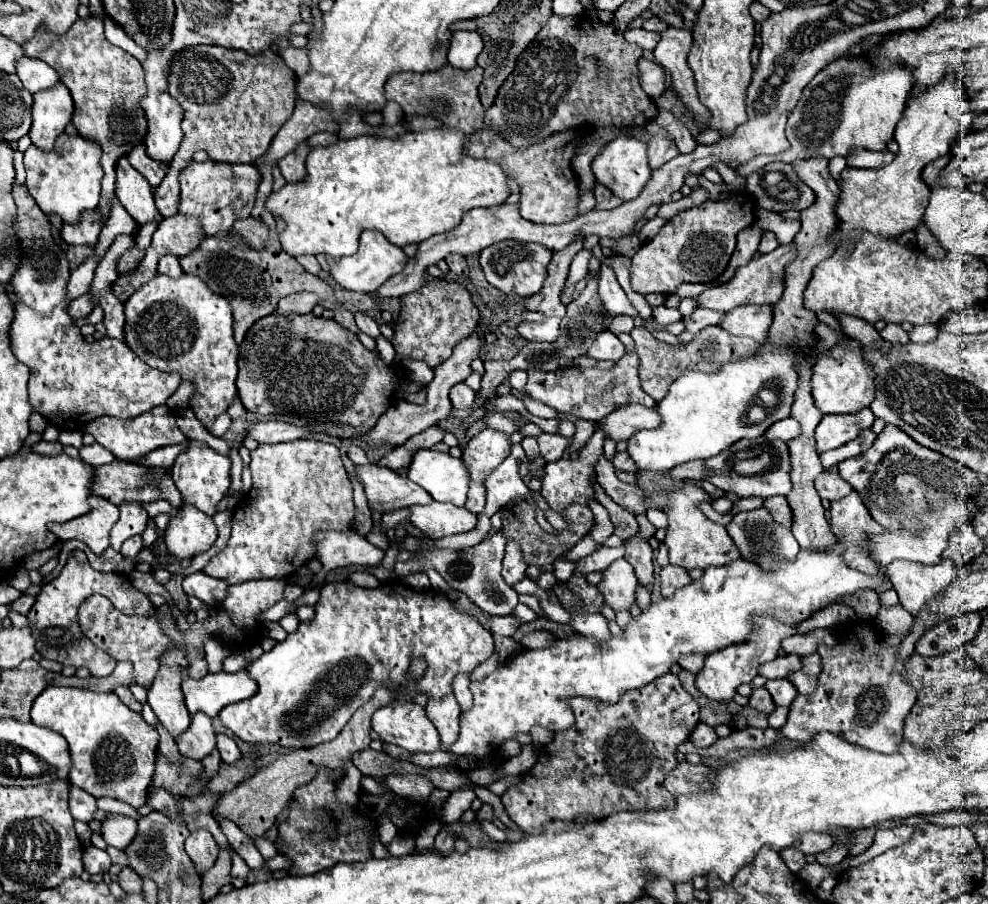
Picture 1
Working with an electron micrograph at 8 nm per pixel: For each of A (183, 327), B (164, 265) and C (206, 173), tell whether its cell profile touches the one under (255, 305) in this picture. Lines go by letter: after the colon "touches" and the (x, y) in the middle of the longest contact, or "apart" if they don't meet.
A: touches (222, 296)
B: touches (180, 265)
C: touches (257, 189)

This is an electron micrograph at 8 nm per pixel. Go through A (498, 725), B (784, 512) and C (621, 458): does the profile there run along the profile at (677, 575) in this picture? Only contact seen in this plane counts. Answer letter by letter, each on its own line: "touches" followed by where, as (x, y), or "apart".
A: touches (677, 590)
B: apart
C: apart

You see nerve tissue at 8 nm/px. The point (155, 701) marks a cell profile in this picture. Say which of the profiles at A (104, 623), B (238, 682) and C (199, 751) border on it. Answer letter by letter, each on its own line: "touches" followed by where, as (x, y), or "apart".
A: touches (163, 652)
B: touches (183, 696)
C: touches (185, 729)

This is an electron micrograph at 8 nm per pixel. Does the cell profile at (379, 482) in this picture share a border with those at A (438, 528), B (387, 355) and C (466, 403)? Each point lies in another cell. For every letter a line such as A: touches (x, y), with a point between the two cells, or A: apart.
A: touches (422, 504)
B: apart
C: apart

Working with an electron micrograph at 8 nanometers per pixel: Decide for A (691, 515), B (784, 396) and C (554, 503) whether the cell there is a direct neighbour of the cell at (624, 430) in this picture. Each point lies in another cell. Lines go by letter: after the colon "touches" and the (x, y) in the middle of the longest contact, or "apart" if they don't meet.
A: apart
B: touches (648, 428)
C: touches (602, 432)

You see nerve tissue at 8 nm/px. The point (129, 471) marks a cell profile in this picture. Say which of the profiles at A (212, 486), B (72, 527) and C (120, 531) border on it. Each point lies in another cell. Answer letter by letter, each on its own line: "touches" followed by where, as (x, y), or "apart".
A: touches (176, 487)
B: touches (105, 499)
C: touches (130, 502)

